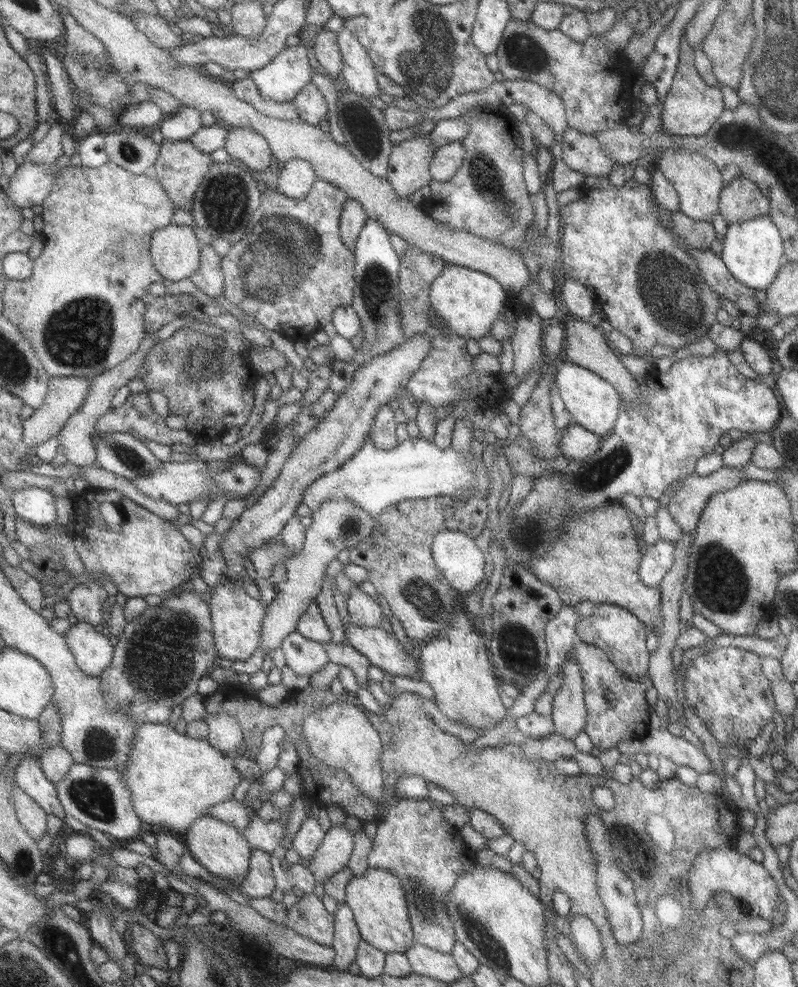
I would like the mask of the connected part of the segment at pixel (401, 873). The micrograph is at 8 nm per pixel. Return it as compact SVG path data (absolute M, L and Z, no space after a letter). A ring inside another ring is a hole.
M429 798L399 799L397 803L391 803L389 807L385 805L385 808L387 809L382 812L377 823L378 830L374 838L374 848L368 859L369 867L396 873L396 876L400 878L407 896L416 942L438 952L452 954L458 940L456 924L449 913L448 897L461 876L476 866L475 852L466 847L460 830L452 828L451 824L445 820L443 810L435 800Z

